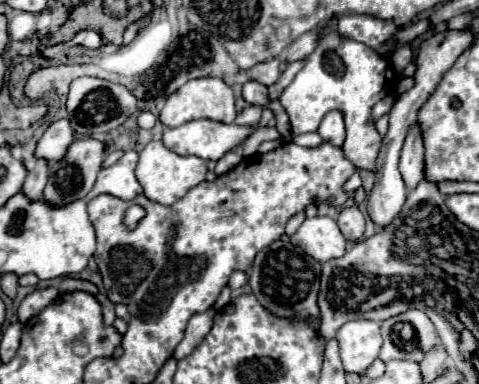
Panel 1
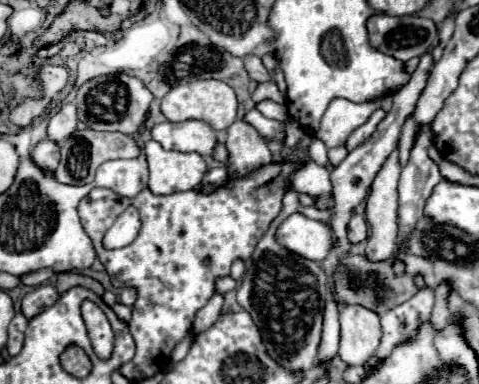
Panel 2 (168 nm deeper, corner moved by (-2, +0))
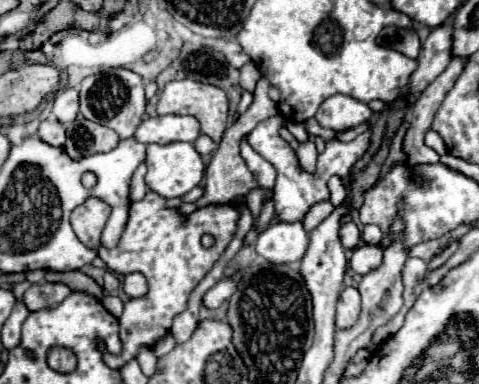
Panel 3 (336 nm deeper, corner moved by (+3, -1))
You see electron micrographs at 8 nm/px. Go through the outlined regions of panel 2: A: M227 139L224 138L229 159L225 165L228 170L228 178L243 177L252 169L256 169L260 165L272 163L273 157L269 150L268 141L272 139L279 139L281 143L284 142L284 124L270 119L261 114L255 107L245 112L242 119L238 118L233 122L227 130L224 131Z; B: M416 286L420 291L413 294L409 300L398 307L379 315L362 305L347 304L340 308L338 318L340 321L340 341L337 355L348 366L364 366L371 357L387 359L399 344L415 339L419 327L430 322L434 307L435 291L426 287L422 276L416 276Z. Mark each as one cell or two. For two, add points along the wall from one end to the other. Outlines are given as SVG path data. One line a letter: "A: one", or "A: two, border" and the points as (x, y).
A: two, border (241, 120), (248, 122), (268, 140)
B: two, border (380, 315), (379, 321), (382, 334), (375, 352), (376, 355)

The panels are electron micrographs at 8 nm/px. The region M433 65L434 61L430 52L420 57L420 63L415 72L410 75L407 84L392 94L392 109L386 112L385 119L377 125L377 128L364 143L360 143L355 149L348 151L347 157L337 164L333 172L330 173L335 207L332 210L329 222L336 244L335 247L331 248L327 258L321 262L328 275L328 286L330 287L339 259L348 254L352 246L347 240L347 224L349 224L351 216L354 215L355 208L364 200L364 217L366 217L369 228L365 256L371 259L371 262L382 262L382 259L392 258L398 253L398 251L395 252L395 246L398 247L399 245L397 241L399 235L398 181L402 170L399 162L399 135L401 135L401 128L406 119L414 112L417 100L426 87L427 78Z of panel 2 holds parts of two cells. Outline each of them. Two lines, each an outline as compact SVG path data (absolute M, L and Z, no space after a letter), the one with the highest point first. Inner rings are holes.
M430 52L420 57L420 63L415 72L410 75L407 84L392 94L392 109L386 112L385 119L377 125L377 128L364 143L360 143L355 149L348 151L347 157L337 164L333 172L330 173L335 207L332 210L329 222L336 244L335 247L331 248L331 252L329 252L327 258L321 262L324 271L328 275L328 286L330 287L332 286L332 276L339 259L348 254L352 246L347 240L347 224L349 224L351 216L354 215L355 208L366 200L370 193L373 179L375 179L379 169L381 169L383 163L387 160L388 155L393 152L395 146L398 146L401 128L408 116L411 116L414 112L417 100L422 95L424 87L426 87L427 78L433 65L434 61Z
M395 146L387 160L379 169L375 179L373 179L370 187L370 193L365 200L366 223L369 228L368 240L366 240L367 248L365 256L371 259L371 262L382 262L382 259L392 258L397 255L395 246L398 247L397 241L399 235L398 213L399 213L399 191L398 181L401 175L401 163L399 162L399 147Z

